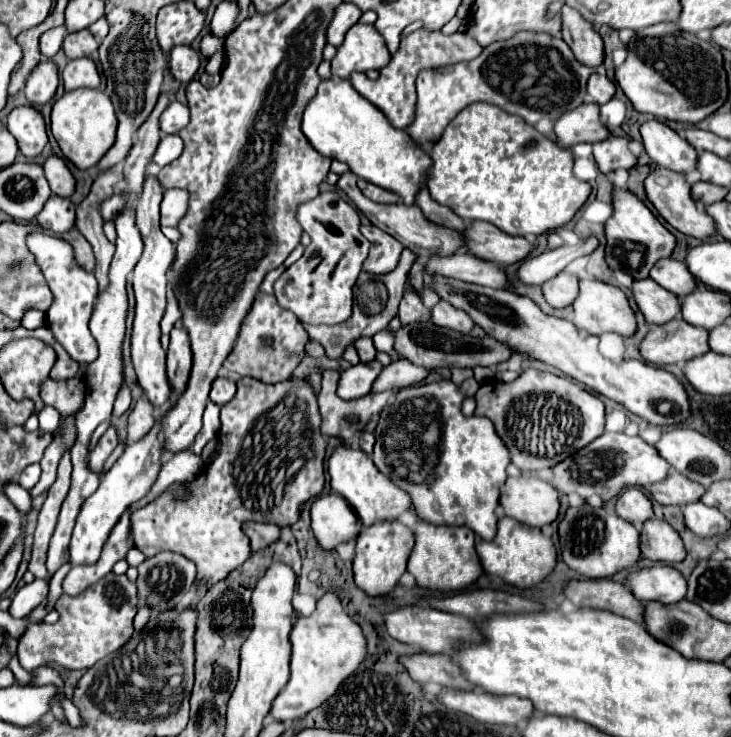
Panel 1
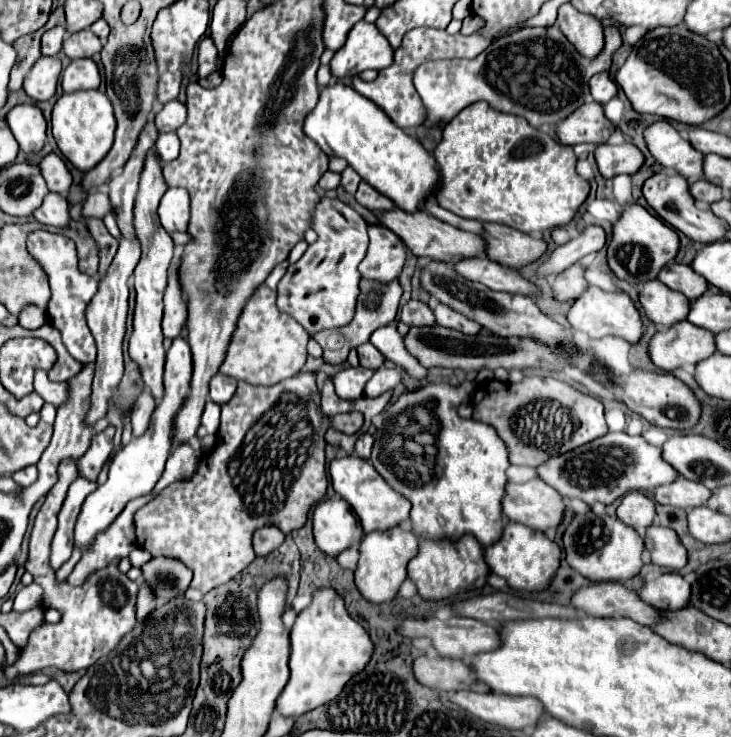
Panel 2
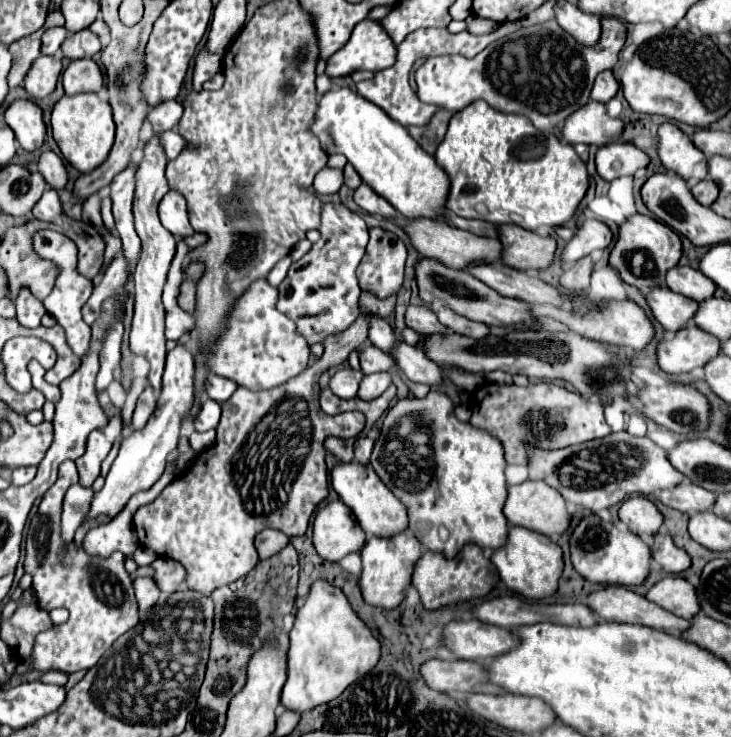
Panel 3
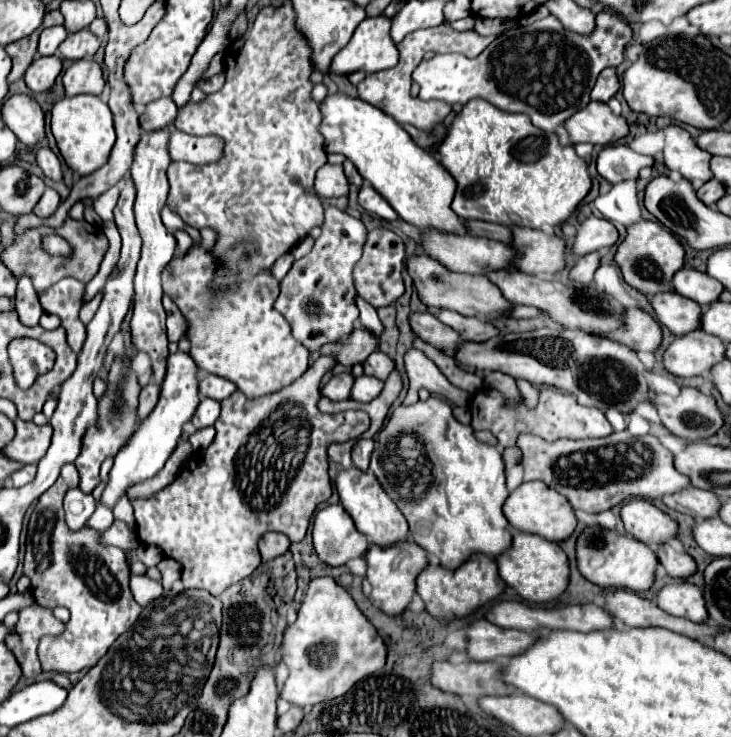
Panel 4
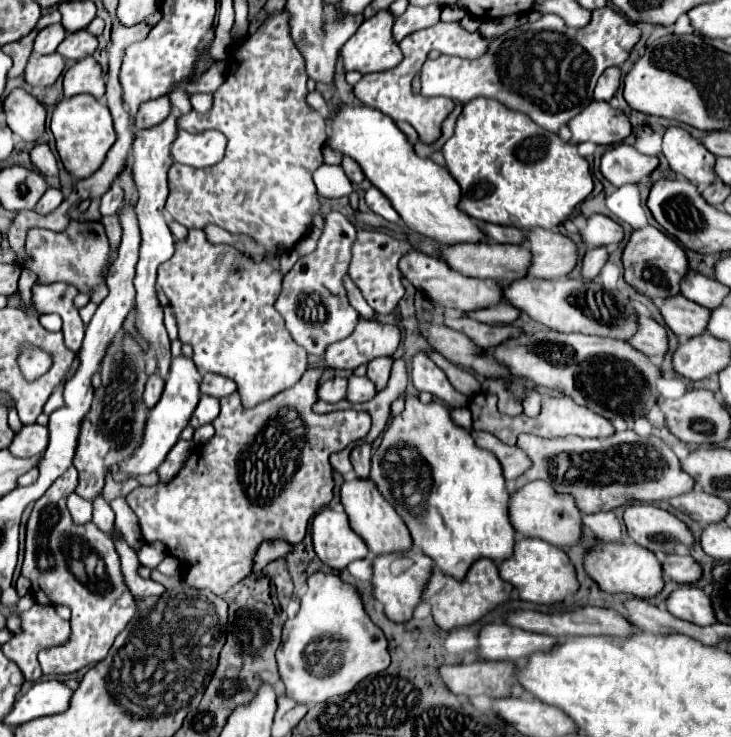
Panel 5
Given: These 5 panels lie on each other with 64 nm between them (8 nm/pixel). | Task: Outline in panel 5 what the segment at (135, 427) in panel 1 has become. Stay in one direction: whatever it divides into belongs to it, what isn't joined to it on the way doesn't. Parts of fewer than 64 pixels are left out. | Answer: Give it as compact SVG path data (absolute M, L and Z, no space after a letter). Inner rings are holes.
M152 374L146 382L146 390L144 390L144 404L146 408L154 408L156 402L160 400L160 394L162 394L162 388L164 388L164 380L156 374Z

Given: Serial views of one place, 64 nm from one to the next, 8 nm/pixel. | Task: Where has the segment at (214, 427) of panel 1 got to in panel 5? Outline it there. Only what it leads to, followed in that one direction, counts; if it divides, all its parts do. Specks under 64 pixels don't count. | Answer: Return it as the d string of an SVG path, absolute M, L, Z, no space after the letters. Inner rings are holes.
M202 396L196 410L194 410L194 414L192 414L192 418L190 418L190 426L200 428L204 424L210 424L218 416L218 412L220 412L218 400L212 398L212 396Z

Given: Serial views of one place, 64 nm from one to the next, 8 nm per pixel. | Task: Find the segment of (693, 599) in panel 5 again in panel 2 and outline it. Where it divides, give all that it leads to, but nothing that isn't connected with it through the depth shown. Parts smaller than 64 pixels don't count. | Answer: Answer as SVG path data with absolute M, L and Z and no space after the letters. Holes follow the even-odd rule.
M664 572L654 580L644 580L638 596L656 608L684 608L690 596L690 584L678 572Z

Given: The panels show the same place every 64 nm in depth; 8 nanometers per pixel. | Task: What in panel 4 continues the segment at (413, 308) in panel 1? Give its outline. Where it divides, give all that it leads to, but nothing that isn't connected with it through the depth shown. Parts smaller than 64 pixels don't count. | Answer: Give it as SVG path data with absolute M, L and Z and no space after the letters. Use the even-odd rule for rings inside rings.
M412 312L410 326L416 336L420 336L422 340L430 342L432 346L444 350L448 356L452 356L452 344L456 344L456 340L460 340L460 336L452 328L444 326L430 312Z

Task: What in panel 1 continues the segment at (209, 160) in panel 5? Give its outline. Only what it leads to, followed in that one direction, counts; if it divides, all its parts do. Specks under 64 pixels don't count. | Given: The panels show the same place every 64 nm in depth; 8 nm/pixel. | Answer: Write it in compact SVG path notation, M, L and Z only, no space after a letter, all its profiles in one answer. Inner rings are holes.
M162 136L160 140L160 148L156 150L156 156L152 158L160 168L164 168L166 164L170 164L172 160L176 160L182 154L184 142L180 136Z

